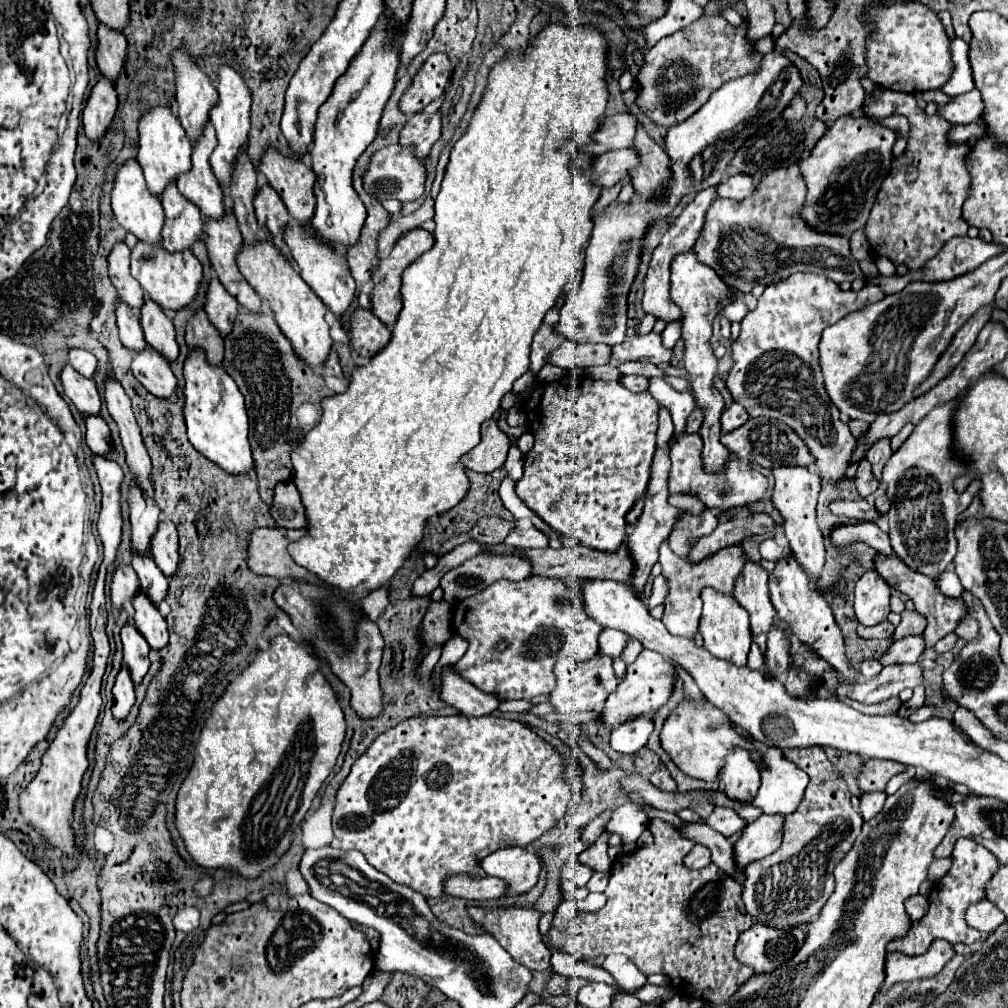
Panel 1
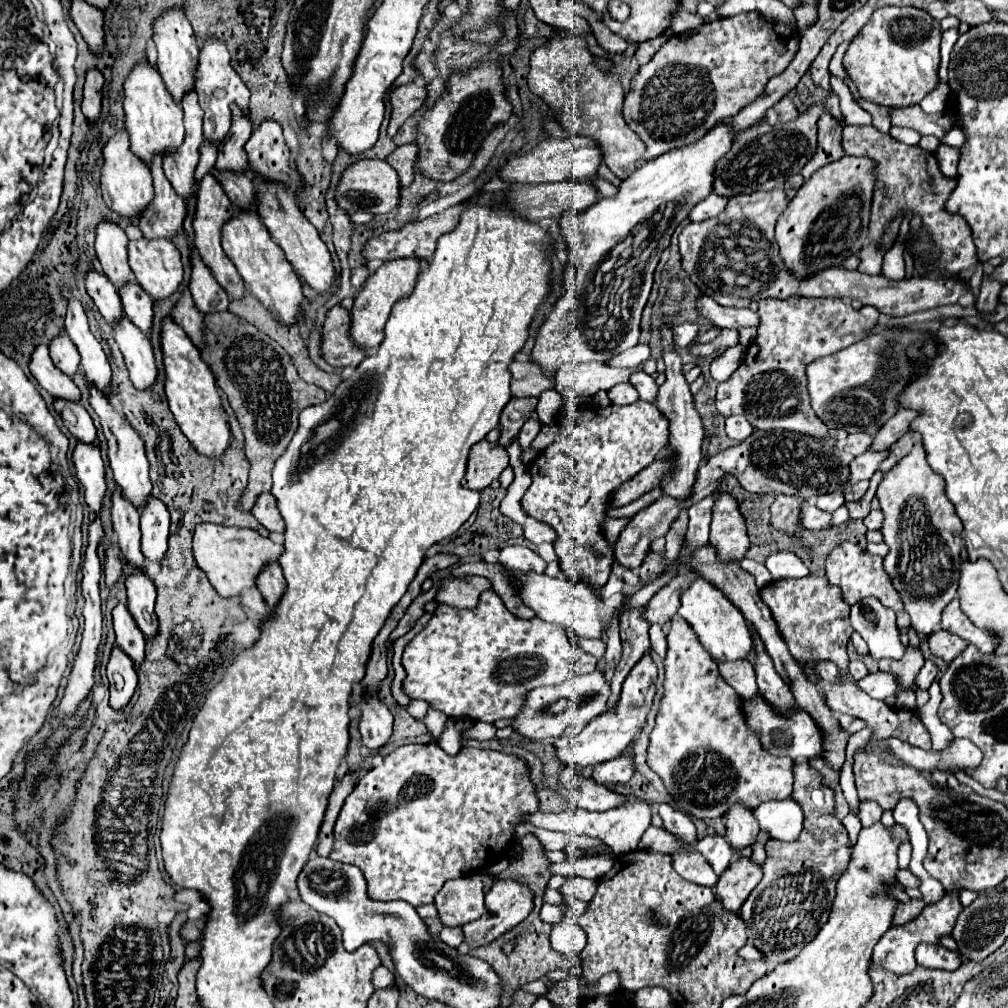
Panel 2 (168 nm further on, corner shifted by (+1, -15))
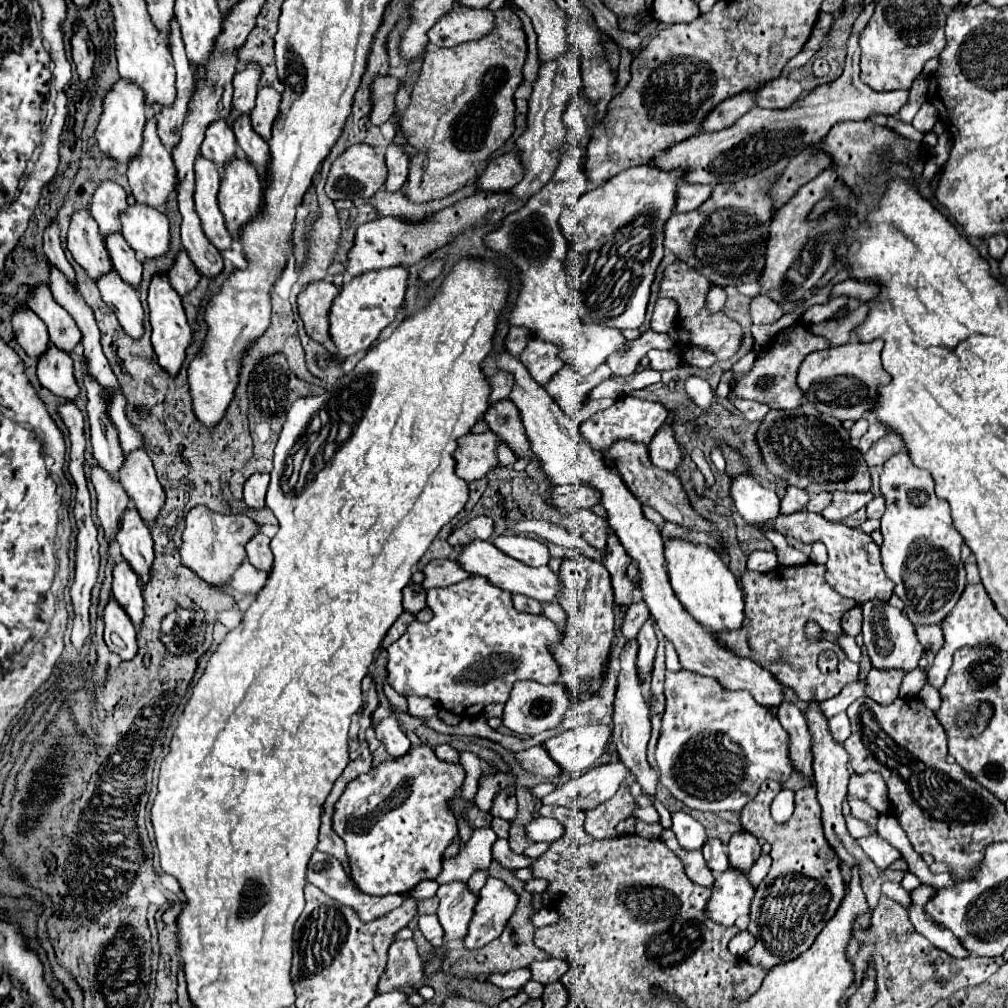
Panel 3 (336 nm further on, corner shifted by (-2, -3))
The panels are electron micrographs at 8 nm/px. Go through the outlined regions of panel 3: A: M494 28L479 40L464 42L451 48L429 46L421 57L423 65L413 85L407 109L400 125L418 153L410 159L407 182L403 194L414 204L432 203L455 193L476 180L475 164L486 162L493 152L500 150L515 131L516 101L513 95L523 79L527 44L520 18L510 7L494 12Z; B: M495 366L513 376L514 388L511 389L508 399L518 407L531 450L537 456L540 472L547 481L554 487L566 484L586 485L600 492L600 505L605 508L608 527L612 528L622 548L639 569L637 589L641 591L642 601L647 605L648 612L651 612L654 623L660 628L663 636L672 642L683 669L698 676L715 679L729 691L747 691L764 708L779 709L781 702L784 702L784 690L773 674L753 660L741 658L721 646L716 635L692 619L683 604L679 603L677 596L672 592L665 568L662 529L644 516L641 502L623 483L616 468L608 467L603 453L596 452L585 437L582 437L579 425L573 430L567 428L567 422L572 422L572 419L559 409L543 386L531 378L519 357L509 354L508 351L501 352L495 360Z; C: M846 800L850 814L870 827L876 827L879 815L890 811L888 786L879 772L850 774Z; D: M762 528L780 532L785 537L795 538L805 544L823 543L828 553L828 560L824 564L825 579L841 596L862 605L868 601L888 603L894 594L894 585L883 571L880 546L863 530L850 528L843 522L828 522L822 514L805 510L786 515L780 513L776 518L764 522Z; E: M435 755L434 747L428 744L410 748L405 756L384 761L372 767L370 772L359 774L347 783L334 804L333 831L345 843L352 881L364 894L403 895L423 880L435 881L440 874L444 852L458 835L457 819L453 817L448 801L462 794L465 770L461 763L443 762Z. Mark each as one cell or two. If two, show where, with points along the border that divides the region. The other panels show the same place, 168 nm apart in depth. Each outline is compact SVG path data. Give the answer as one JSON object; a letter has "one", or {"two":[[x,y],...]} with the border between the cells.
{"A":"one","B":"one","C":{"two":[[848,795],[851,794],[864,799],[879,814]]},"D":"one","E":"one"}

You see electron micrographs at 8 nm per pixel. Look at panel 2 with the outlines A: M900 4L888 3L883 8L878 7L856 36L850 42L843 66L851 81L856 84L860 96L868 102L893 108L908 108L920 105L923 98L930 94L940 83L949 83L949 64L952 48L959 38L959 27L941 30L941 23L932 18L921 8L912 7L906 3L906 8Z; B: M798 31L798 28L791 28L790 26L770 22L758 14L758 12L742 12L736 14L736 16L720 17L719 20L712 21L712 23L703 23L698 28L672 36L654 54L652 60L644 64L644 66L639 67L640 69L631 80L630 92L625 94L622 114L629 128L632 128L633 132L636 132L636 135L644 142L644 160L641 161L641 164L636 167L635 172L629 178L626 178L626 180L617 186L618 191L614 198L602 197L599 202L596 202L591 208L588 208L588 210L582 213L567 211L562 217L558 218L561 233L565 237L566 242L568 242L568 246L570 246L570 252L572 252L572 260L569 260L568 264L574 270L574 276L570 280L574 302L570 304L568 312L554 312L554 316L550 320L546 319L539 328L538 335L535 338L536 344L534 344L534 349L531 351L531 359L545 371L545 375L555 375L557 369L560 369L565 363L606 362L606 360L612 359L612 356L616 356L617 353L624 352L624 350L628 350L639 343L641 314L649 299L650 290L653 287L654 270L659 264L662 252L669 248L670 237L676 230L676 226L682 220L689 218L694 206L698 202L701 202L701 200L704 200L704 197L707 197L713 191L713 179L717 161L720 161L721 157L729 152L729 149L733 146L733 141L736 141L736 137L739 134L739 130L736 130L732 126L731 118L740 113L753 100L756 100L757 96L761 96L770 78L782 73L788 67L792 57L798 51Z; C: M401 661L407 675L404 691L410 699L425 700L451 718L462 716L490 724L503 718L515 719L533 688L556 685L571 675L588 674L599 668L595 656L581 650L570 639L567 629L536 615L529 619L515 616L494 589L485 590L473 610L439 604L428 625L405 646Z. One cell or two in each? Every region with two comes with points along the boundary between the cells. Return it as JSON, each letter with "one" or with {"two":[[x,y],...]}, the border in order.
{"A":{"two":[[943,30],[939,39],[940,58],[937,66],[940,82]]},"B":{"two":[[729,120],[725,119],[714,124],[693,143],[676,147],[654,158],[644,160]]},"C":"one"}

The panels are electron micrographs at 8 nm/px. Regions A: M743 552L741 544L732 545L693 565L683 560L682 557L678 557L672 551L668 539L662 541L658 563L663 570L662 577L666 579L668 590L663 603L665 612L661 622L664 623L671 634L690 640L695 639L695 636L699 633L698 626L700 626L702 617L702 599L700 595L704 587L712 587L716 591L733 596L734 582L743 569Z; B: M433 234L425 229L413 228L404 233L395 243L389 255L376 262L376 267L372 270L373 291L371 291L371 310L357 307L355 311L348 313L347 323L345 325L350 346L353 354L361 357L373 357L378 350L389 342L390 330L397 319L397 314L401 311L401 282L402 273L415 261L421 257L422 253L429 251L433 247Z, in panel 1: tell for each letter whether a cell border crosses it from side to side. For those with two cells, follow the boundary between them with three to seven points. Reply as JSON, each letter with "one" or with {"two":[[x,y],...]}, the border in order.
{"A":"one","B":{"two":[[371,310],[379,320],[389,330]]}}

